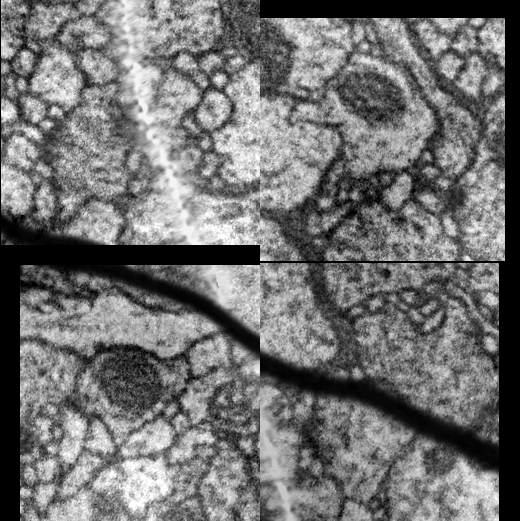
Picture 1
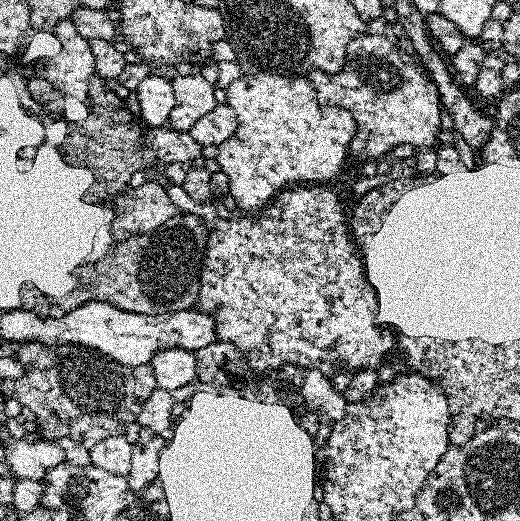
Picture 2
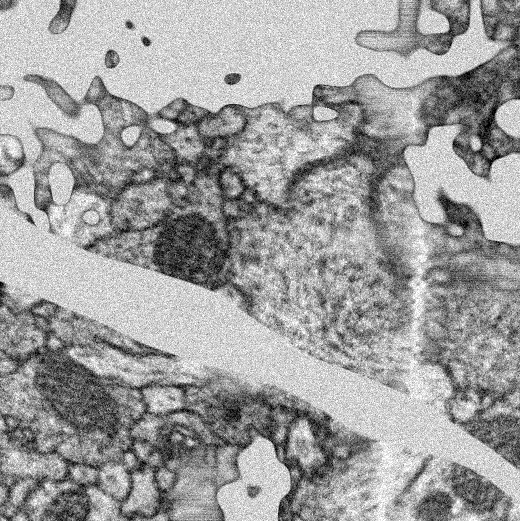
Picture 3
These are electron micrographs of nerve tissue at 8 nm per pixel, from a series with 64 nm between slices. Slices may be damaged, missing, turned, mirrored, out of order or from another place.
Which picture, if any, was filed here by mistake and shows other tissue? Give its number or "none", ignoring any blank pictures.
none

